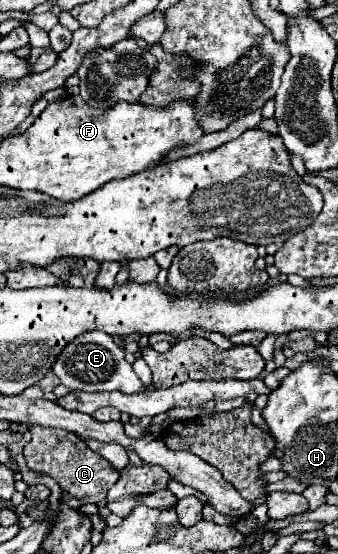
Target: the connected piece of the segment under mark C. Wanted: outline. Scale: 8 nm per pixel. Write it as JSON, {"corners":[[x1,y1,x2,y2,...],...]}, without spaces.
{"corners":[[32,426,30,432,32,440,24,448,24,458,28,462,28,468,54,478,63,491,82,500,84,504,88,502,96,504,104,500,108,488,112,488,118,482,118,470,108,460,92,452,84,444,84,440,80,440,76,434,50,426]]}

